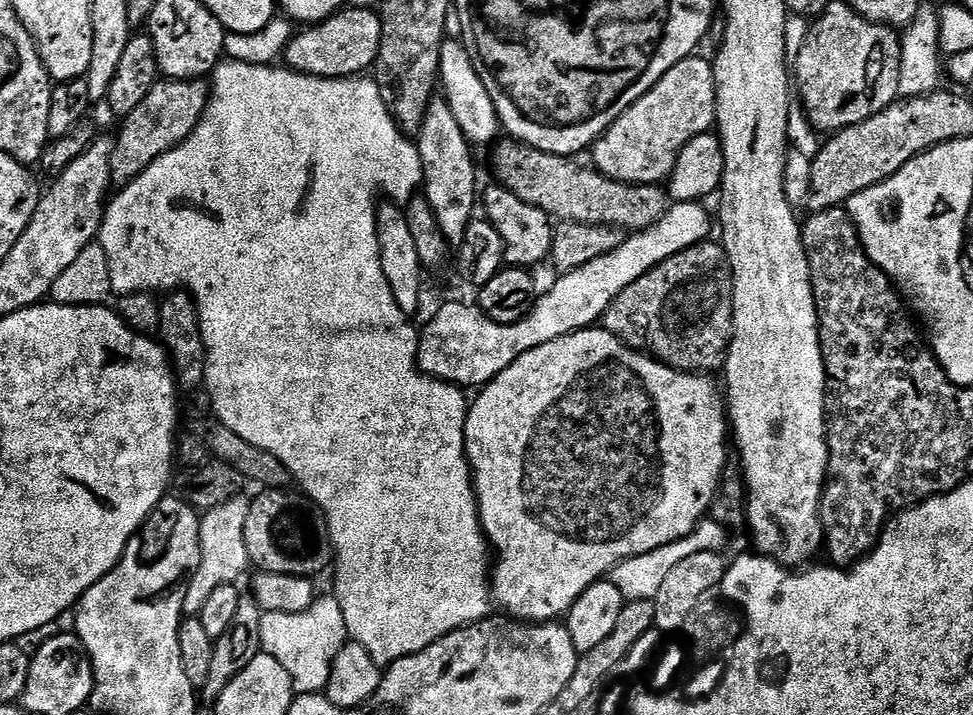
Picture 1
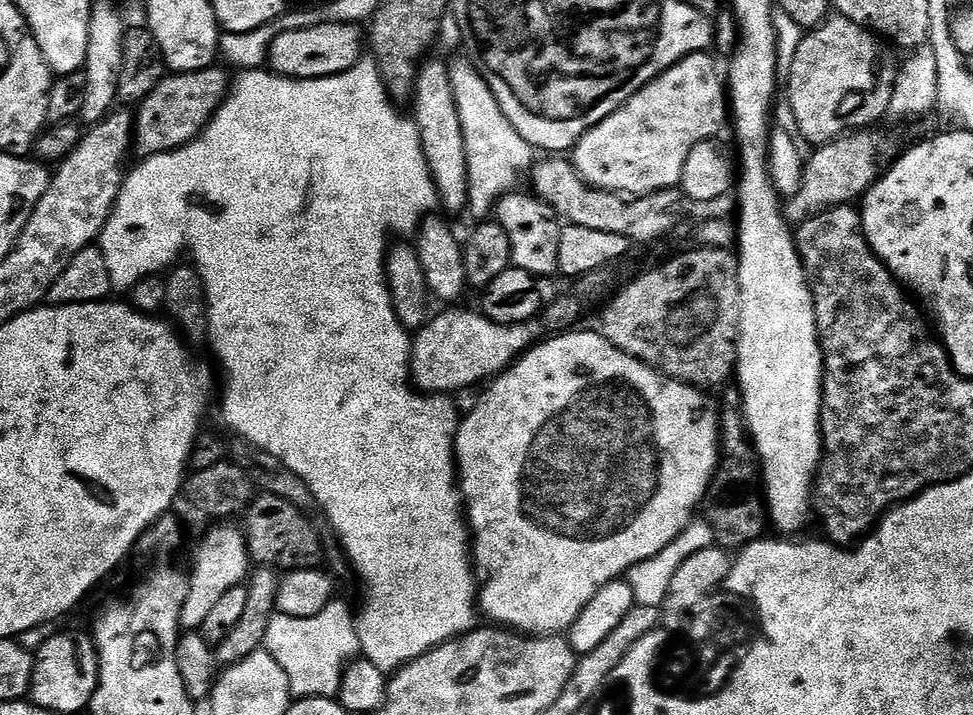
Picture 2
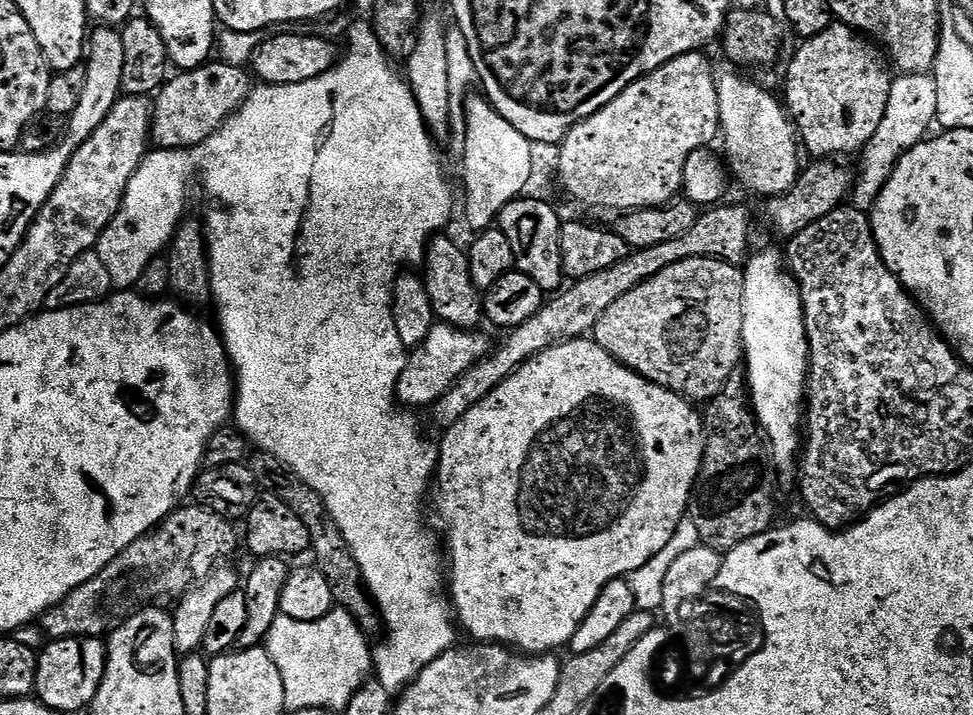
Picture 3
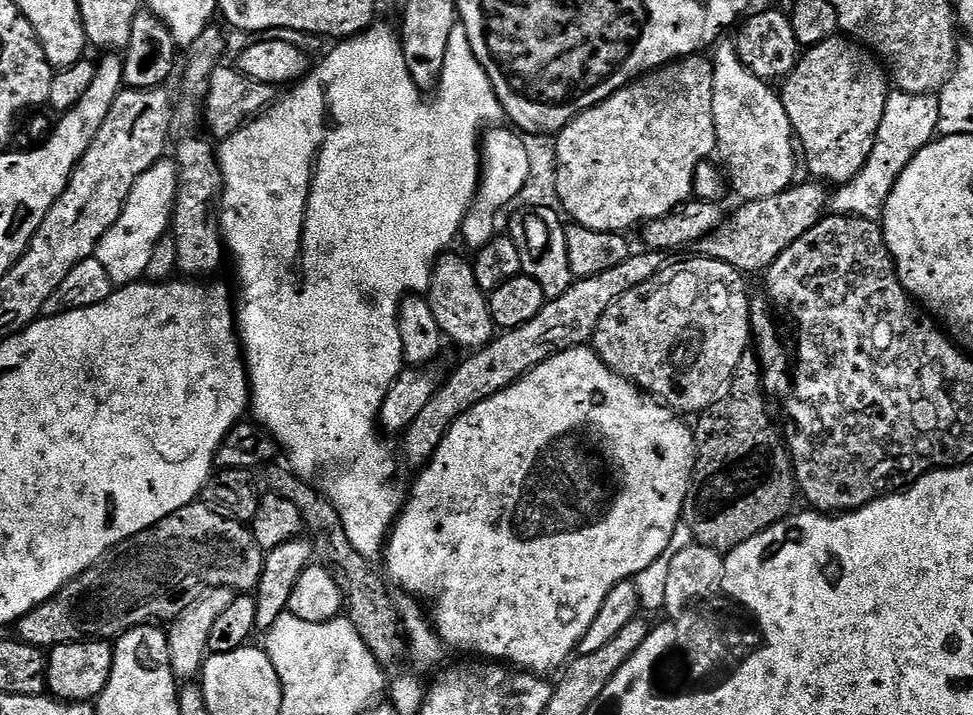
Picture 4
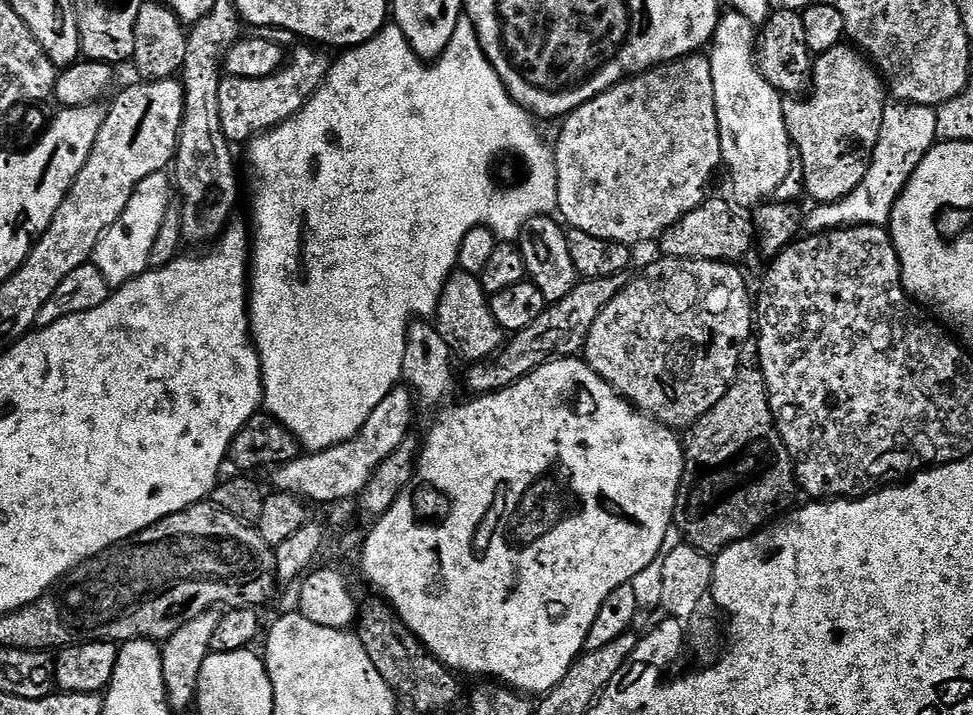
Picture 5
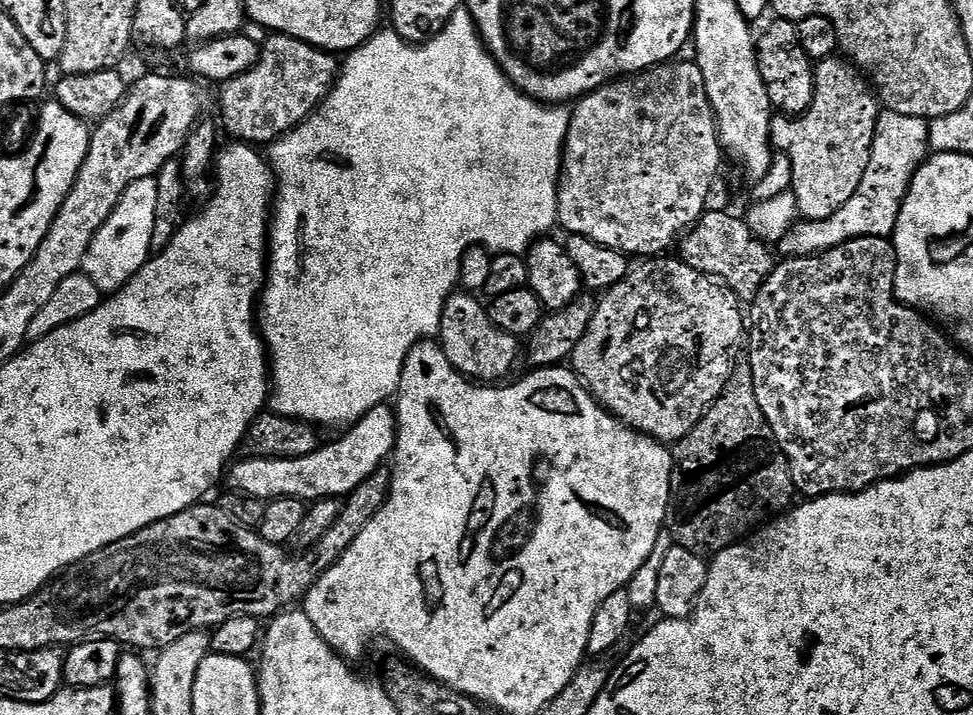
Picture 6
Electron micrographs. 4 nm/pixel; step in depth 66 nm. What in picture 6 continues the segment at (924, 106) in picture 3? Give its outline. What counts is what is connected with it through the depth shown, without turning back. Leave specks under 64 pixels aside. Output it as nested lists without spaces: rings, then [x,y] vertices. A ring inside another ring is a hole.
[[[883,109],[875,126],[871,148],[871,162],[859,183],[858,190],[841,210],[830,219],[800,220],[783,236],[776,246],[782,255],[796,259],[828,251],[858,237],[891,237],[896,230],[901,202],[917,169],[930,152],[929,121],[917,116],[900,115]]]

